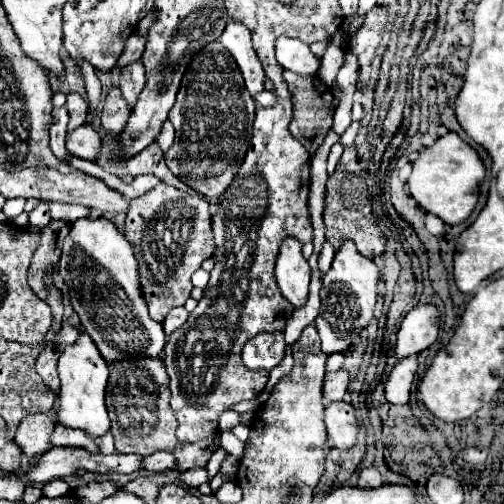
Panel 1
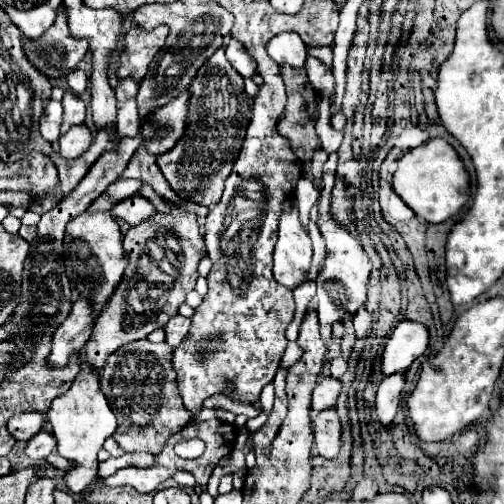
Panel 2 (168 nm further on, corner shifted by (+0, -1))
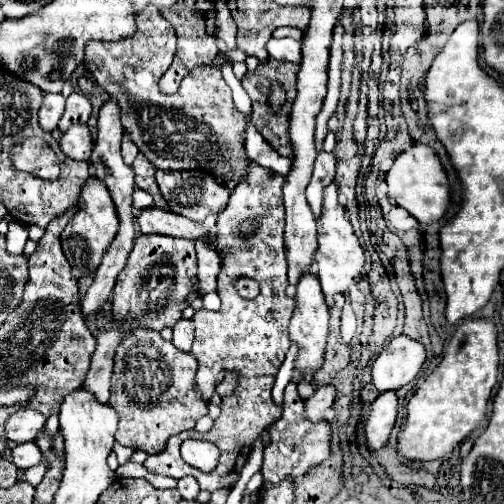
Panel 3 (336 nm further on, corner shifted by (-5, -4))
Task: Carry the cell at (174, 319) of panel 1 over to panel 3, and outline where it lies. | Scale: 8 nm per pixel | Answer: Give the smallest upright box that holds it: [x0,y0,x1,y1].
[174,320,194,352]

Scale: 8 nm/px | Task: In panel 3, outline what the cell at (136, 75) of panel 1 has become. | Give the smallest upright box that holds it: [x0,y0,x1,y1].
[122,136,138,166]

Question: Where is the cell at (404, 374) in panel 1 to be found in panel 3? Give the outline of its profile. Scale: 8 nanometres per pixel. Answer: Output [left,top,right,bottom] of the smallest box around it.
[366,392,398,450]

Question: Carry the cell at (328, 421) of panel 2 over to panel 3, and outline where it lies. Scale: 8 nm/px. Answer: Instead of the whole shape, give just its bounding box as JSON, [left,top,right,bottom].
[262,382,330,484]

